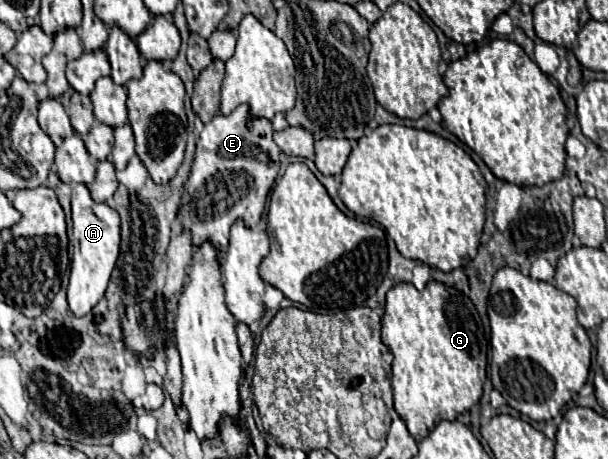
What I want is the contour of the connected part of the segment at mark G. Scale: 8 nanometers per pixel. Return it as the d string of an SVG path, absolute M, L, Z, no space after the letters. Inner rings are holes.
M429 282L423 292L401 284L387 292L383 344L393 354L395 410L415 440L425 438L441 420L453 422L481 400L487 379L487 340L473 302L459 290Z

